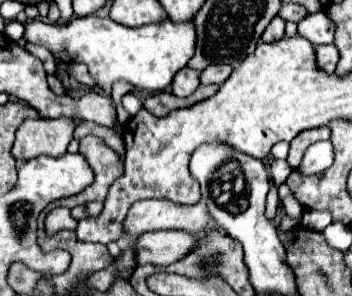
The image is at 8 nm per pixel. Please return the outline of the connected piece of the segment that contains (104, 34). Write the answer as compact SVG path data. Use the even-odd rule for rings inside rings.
M77 17L69 23L43 23L33 19L25 23L23 39L27 43L43 45L57 57L61 57L61 47L73 55L77 63L85 63L89 73L97 79L103 91L109 91L113 81L127 81L141 91L163 91L171 85L173 75L187 65L195 53L195 25L193 19L185 23L173 23L165 19L163 23L149 23L143 27L125 27L109 17Z

